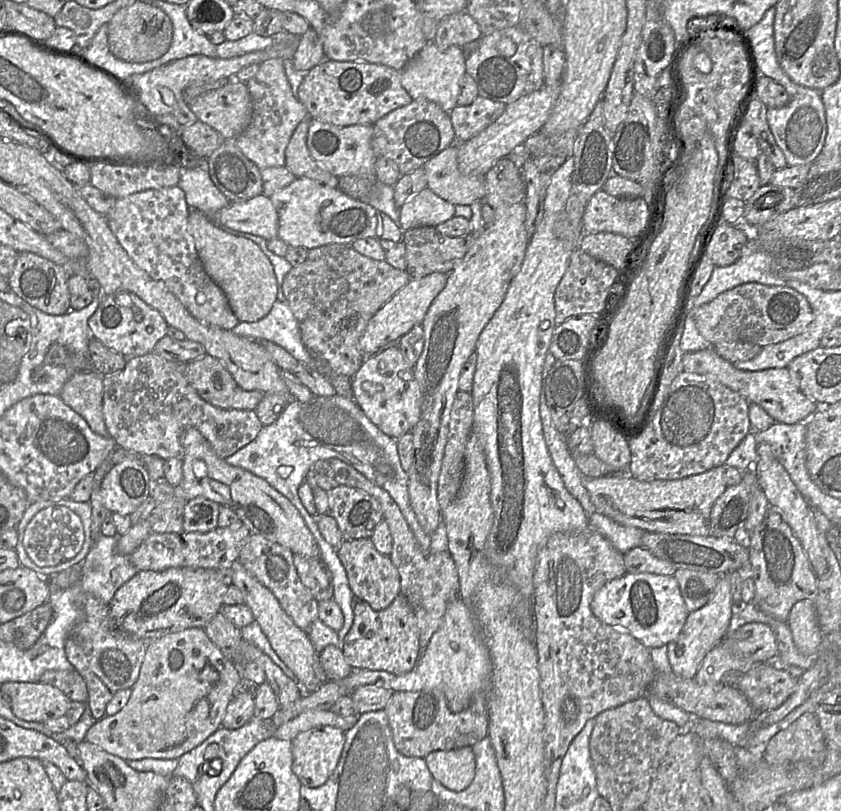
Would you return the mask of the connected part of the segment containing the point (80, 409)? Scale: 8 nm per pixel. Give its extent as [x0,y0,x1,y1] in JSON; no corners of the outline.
[60,370,109,437]

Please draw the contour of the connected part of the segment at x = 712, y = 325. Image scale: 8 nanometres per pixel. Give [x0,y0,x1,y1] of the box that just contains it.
[695,283,813,347]

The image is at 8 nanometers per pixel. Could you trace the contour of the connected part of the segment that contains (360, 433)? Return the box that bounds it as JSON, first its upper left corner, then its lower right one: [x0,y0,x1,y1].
[225,394,432,647]

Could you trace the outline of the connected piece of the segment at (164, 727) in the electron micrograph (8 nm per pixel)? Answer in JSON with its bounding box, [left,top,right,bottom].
[85,628,242,761]

